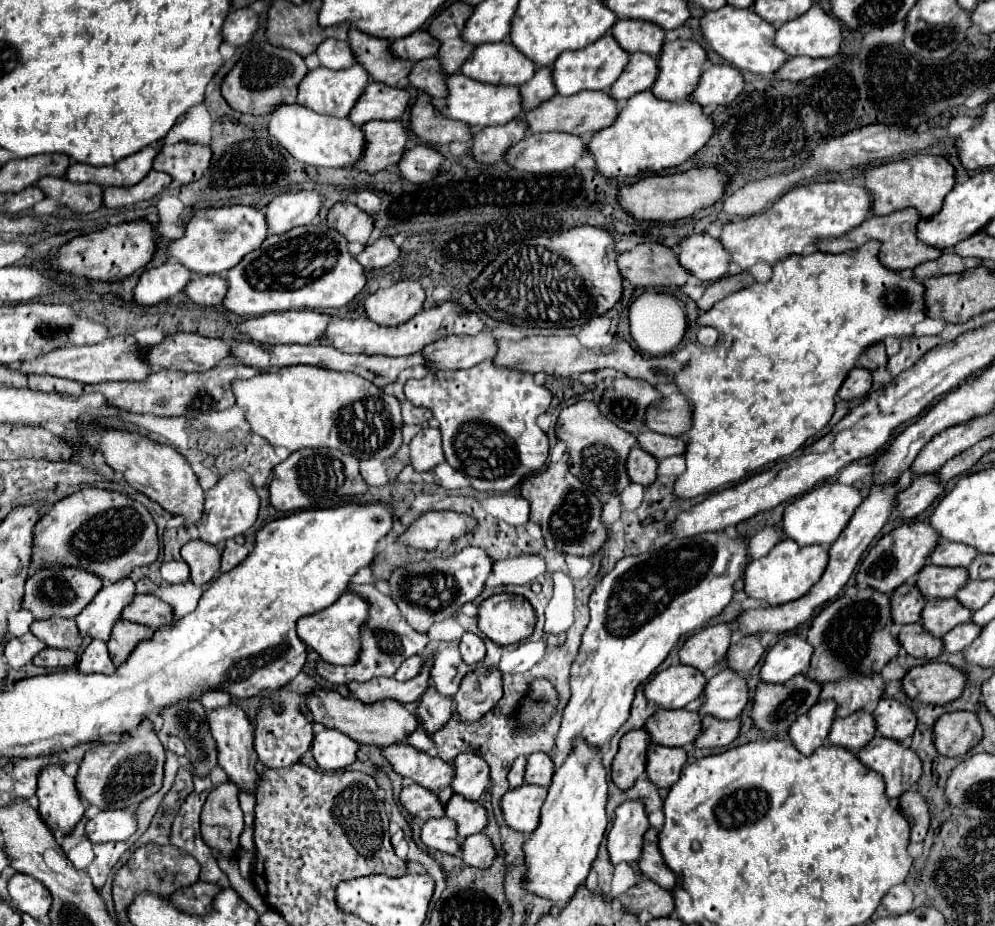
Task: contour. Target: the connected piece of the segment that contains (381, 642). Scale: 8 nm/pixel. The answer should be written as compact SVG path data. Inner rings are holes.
M358 585L358 587L352 587L350 591L366 597L368 603L370 603L370 619L362 627L362 653L360 653L360 659L350 667L338 667L338 665L318 661L316 669L324 679L328 679L334 685L342 685L346 681L370 681L372 677L378 677L378 675L380 677L392 677L396 673L396 669L408 657L422 653L422 649L428 645L428 635L414 631L408 625L408 621L400 615L400 609L392 601L392 597L382 595L380 591L376 591L374 585Z

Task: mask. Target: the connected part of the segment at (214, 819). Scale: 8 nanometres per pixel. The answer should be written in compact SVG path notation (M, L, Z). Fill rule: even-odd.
M222 783L210 791L202 807L200 833L204 843L216 853L228 859L236 857L238 837L244 829L242 809L238 805L238 791L234 783Z

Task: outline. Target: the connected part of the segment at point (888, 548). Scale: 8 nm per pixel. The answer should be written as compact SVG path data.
M926 521L920 523L904 523L900 527L896 527L894 531L890 531L888 535L884 535L862 559L860 569L856 573L856 585L858 587L870 587L876 589L884 595L890 595L896 587L900 587L904 581L908 581L910 577L914 577L920 567L926 563L928 555L932 553L932 547L936 547L938 543L938 535L932 531L932 527L928 527Z

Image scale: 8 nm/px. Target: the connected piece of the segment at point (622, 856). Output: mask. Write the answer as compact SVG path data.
M626 801L616 809L614 825L608 833L610 863L634 863L640 859L642 835L650 827L646 811L638 801Z

